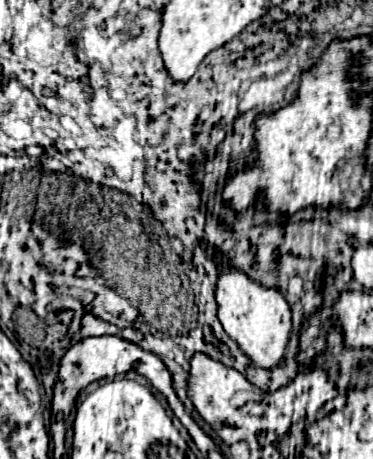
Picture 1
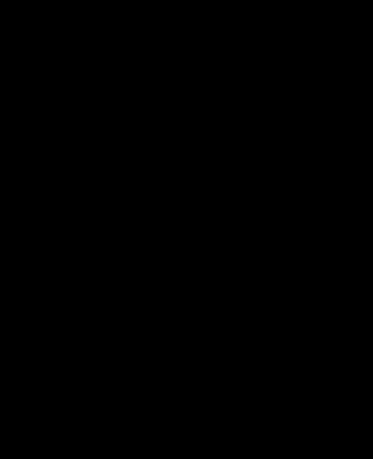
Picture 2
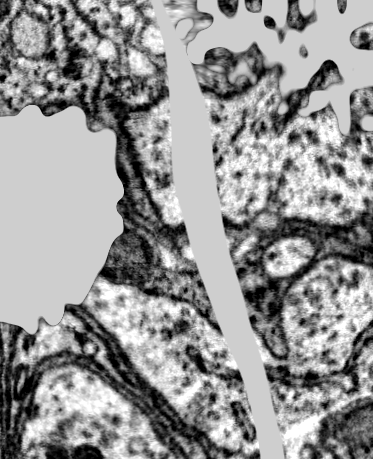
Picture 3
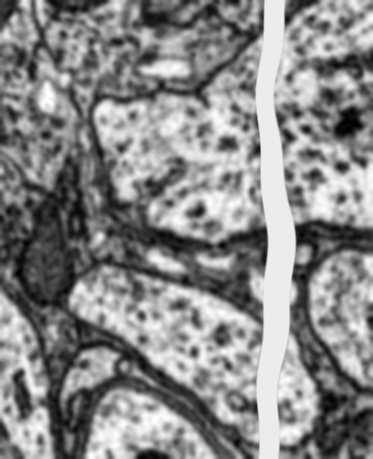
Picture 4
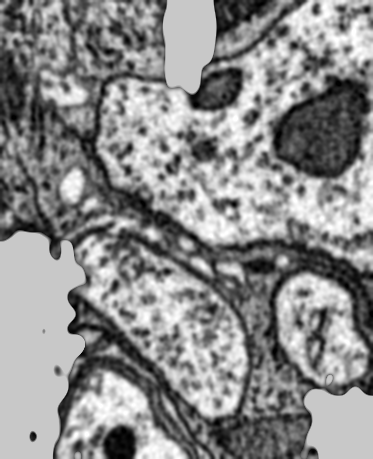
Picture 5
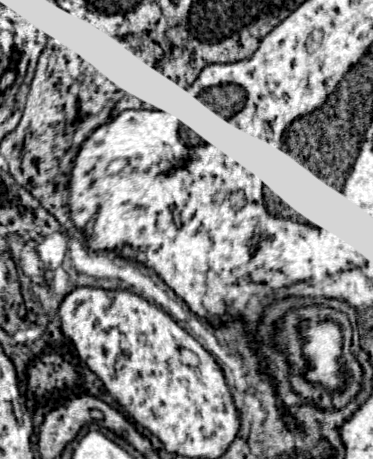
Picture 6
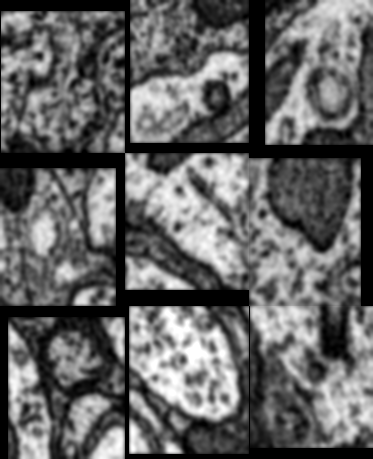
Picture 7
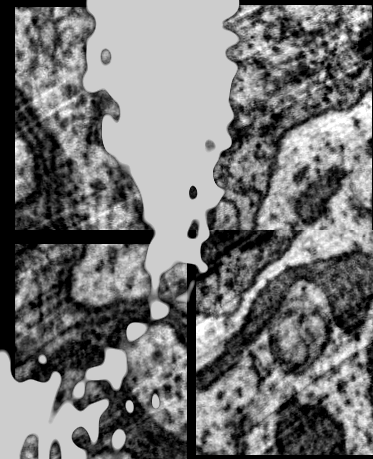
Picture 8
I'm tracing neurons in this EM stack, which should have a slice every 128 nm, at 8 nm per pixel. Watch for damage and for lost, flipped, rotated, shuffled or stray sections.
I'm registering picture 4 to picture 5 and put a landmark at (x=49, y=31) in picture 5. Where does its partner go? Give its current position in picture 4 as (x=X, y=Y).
(x=21, y=75)

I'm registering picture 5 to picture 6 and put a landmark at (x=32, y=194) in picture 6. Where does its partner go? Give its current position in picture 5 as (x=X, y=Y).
(x=58, y=120)

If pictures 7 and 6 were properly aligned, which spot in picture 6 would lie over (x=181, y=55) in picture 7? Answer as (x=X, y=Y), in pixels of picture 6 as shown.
(x=171, y=70)

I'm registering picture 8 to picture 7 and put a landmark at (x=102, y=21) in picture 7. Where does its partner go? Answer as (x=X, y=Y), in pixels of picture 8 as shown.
(x=243, y=50)

